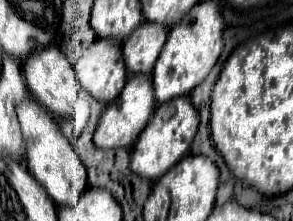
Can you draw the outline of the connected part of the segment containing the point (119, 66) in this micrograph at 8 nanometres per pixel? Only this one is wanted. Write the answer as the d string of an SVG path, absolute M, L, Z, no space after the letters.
M96 40L74 64L82 88L102 104L110 104L126 84L122 50L112 40Z

